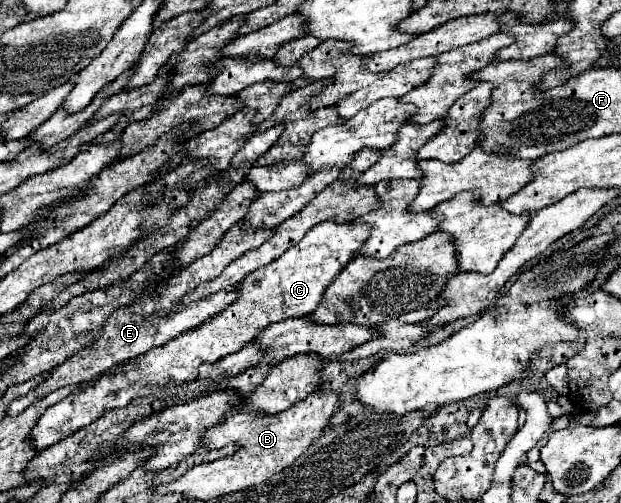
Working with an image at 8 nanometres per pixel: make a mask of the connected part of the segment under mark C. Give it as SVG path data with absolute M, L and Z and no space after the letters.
M327 221L311 227L299 241L299 245L285 251L279 259L275 259L267 267L261 267L255 273L251 273L237 287L239 299L221 313L213 315L207 323L171 339L169 343L157 349L151 349L149 353L129 363L117 365L111 373L95 379L95 383L83 389L83 393L69 395L61 403L49 407L35 425L35 429L31 431L33 445L37 449L47 449L57 441L61 441L63 437L75 433L75 429L91 425L91 421L103 415L103 409L119 409L139 397L145 397L145 385L149 383L165 387L171 381L171 385L179 387L183 383L195 381L199 377L197 371L199 365L217 363L219 359L237 353L247 343L255 341L259 329L265 329L267 325L277 321L309 315L311 311L317 309L327 285L331 285L337 273L341 273L341 269L359 253L369 233L371 229L367 229L367 225L355 225L351 221L347 223Z

